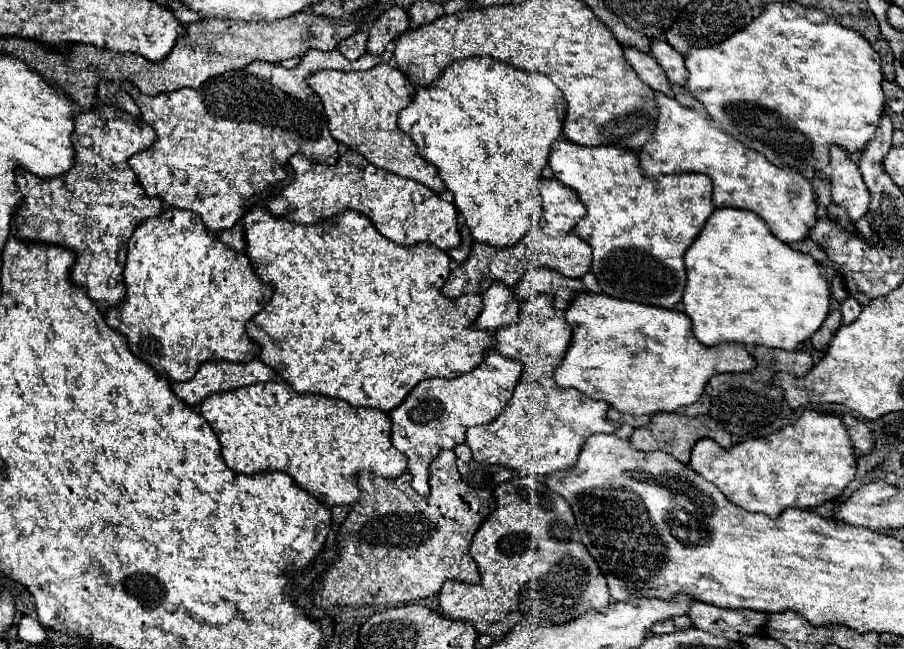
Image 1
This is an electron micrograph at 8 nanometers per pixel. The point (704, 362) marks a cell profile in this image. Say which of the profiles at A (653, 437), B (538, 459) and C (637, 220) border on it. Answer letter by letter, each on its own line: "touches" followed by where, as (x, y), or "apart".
A: touches (667, 411)
B: touches (562, 358)
C: touches (636, 302)

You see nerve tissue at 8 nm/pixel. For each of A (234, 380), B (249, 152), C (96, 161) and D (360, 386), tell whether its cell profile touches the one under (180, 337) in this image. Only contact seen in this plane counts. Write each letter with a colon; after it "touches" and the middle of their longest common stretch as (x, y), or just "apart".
A: touches (213, 360)
B: touches (193, 212)
C: touches (126, 256)
D: touches (262, 308)

